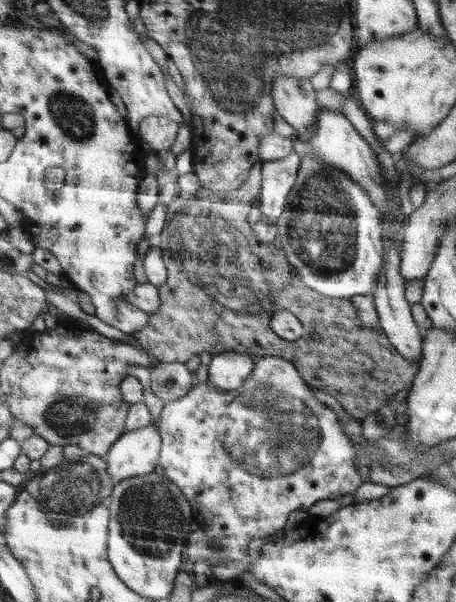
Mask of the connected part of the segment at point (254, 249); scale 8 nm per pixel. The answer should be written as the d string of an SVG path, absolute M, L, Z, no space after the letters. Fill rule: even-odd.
M206 193L206 197L194 197L192 201L182 201L180 198L176 198L173 202L170 202L167 206L167 214L165 217L165 224L161 233L152 235L146 241L147 245L161 247L163 260L167 269L167 280L158 285L159 298L161 306L158 311L154 311L149 314L149 321L147 324L135 332L133 336L137 339L137 342L146 349L150 355L153 356L156 363L186 363L194 355L200 355L201 353L219 354L226 353L227 351L234 350L240 353L247 353L250 355L258 355L258 357L274 356L282 357L286 361L290 361L292 365L301 373L301 376L309 382L309 385L313 385L316 389L328 389L332 387L334 391L342 389L342 391L364 391L366 397L370 397L370 401L378 401L378 397L382 397L382 406L388 403L388 400L392 399L398 392L409 390L413 384L414 376L419 370L419 360L407 360L402 357L401 353L390 343L390 340L386 337L383 329L380 325L377 328L367 328L357 316L357 309L352 305L349 298L346 301L322 301L320 293L310 289L296 273L293 265L285 258L285 251L282 248L275 247L272 242L262 243L258 242L254 237L251 223L249 222L250 211L250 197L246 197L246 201L226 201L226 197L222 197L222 193ZM286 309L296 315L296 317L303 323L304 333L300 339L296 341L288 341L282 339L274 333L271 328L271 317L274 317L275 313L279 310ZM314 329L322 329L322 333L318 333L322 337L322 341L312 339L310 335L314 333ZM334 375L334 377L340 377L342 381L340 383L332 383L328 385L328 377Z

